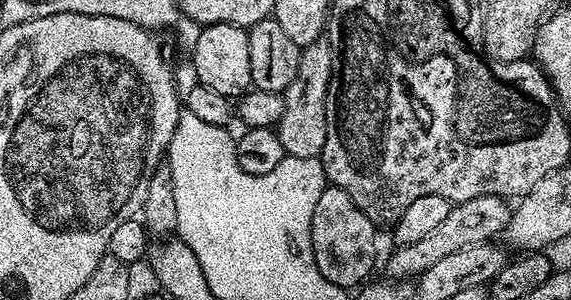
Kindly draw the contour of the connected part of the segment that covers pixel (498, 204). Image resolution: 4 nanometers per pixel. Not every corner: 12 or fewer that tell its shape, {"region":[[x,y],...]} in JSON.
{"region":[[508,199],[454,203],[425,240],[395,248],[391,280],[418,279],[452,252],[498,239]]}

